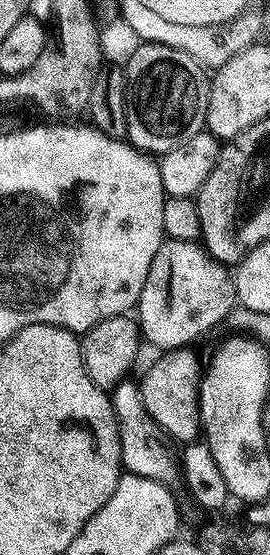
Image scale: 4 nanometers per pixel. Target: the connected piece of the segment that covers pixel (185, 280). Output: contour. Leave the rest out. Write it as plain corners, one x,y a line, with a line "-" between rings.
166,238
162,242
159,253
155,253
155,261
151,261
147,281
143,285
135,308
136,314
141,314
139,328
144,342
146,344
149,342
153,347
161,347
160,349
189,347
200,335
205,335
212,327
219,326
232,313
233,307
238,306
237,284
234,276
230,272
228,275
225,271
228,270
216,259
212,259
200,242
192,243

